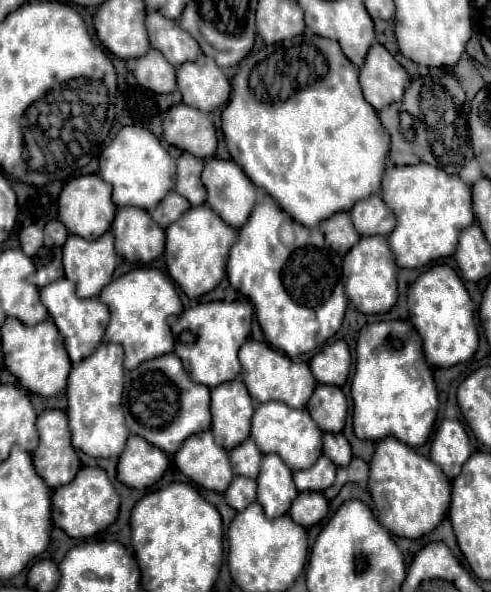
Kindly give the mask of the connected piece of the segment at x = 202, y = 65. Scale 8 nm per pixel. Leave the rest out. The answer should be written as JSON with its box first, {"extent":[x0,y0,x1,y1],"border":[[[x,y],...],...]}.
{"extent":[177,55,231,111],"border":[[[199,55],[191,63],[177,69],[177,87],[183,103],[201,111],[213,111],[229,99],[231,87],[223,69],[207,55]]]}

